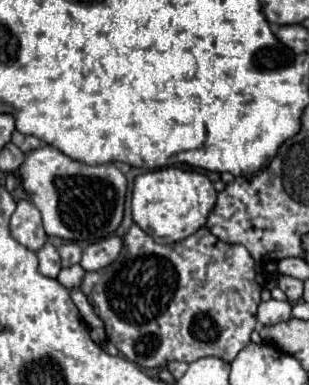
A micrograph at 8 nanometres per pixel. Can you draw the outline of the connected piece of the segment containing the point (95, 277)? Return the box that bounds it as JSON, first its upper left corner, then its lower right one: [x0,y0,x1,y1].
[81,225,265,369]

